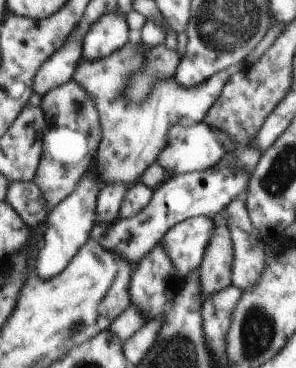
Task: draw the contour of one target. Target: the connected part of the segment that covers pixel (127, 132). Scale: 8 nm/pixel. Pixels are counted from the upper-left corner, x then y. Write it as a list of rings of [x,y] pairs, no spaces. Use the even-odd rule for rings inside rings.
[[[133,36],[120,50],[112,52],[106,58],[92,62],[82,60],[76,66],[72,78],[92,98],[100,116],[101,140],[93,161],[96,176],[100,180],[100,188],[108,184],[126,184],[130,187],[140,182],[144,172],[157,162],[160,152],[164,150],[170,127],[174,125],[189,127],[192,120],[196,122],[195,124],[201,123],[208,110],[218,100],[228,80],[233,80],[233,76],[245,67],[244,63],[229,66],[210,76],[206,82],[198,84],[194,88],[194,106],[188,98],[188,92],[176,86],[178,82],[175,76],[156,82],[156,86],[152,88],[144,102],[132,104],[132,100],[128,100],[128,80],[132,80],[132,76],[136,76],[136,72],[140,72],[140,68],[146,66],[144,52],[138,46],[140,41],[135,41]]]

